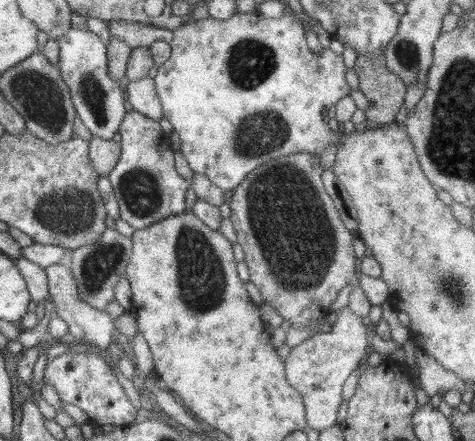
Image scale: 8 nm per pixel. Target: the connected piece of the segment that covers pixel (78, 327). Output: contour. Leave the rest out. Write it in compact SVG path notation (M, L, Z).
M52 264L45 269L47 275L47 286L49 295L52 297L55 305L54 315L60 316L69 327L71 333L76 339L84 343L92 343L102 349L108 349L112 343L112 336L117 335L114 320L109 313L102 313L99 309L88 305L82 301L79 296L76 278L67 266L62 264Z

